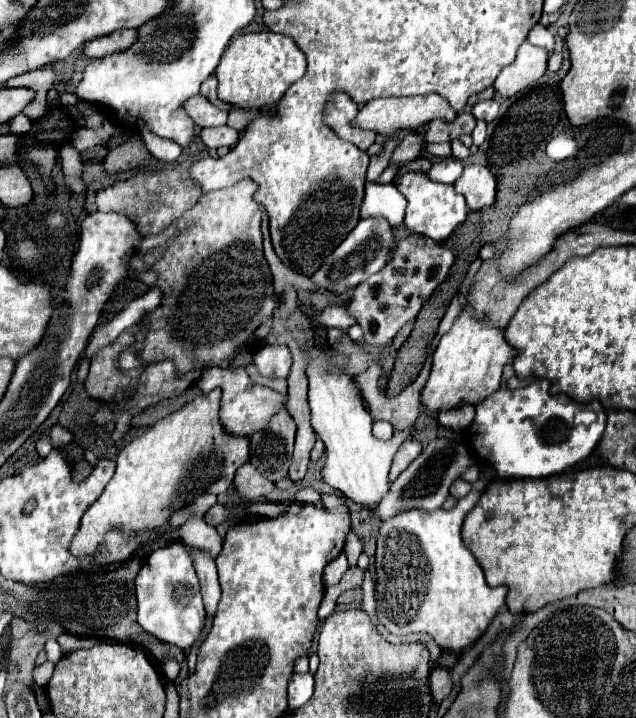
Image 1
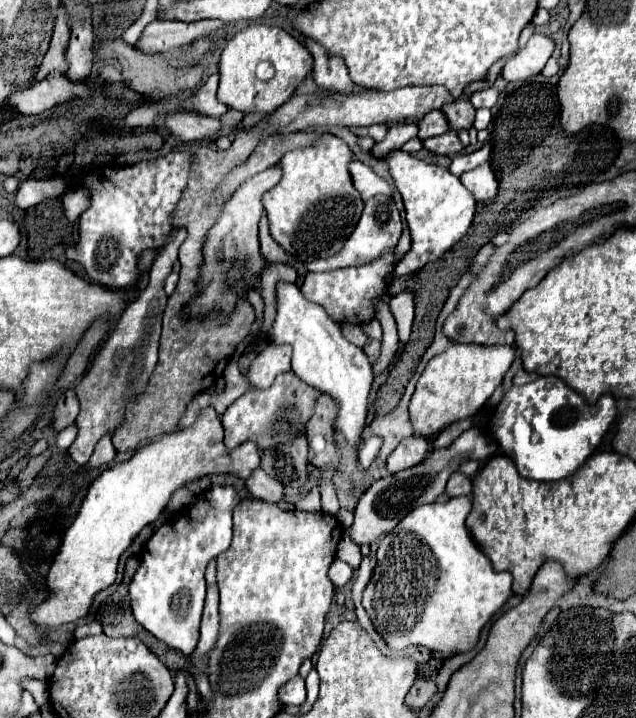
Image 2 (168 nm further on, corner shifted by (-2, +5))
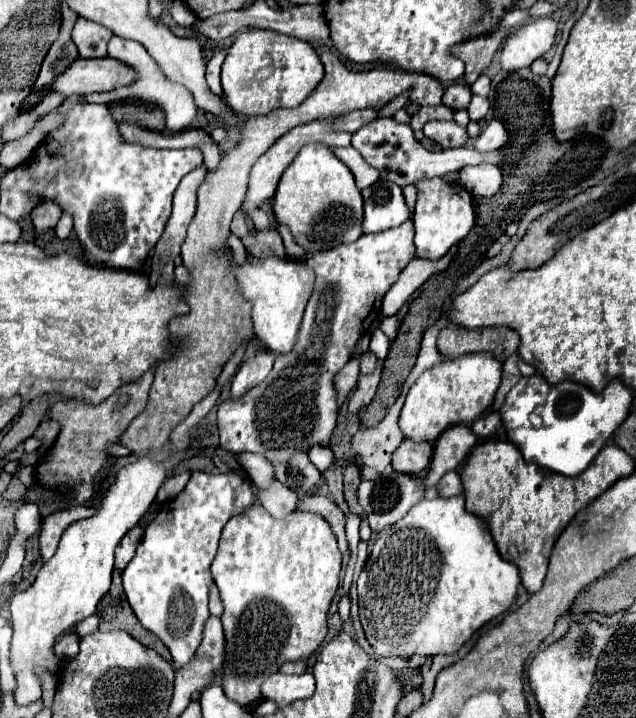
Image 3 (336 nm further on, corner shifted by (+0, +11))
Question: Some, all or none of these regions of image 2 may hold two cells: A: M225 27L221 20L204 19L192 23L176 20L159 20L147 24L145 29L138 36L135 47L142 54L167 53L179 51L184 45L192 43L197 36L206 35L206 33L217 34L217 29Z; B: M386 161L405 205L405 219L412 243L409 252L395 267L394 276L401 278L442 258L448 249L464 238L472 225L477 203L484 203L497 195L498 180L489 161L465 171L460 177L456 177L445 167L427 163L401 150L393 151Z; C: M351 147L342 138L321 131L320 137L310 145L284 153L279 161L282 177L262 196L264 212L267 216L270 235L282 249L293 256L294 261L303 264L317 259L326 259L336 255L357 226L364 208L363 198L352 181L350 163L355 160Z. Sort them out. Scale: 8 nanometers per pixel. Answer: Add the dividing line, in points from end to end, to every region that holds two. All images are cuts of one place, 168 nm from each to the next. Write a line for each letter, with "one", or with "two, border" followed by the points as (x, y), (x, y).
A: one
B: two, border (460, 177), (460, 182), (477, 202)
C: one

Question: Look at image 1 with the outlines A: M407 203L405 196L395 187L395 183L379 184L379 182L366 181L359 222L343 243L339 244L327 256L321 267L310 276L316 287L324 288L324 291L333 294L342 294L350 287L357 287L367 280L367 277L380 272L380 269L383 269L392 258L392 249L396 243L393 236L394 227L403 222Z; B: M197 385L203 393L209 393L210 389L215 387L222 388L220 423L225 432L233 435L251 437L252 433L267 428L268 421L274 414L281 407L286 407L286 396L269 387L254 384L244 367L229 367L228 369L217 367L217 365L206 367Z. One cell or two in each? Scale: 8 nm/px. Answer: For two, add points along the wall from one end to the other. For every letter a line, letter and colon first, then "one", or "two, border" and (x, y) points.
A: two, border (360, 218), (382, 216), (393, 227)
B: one

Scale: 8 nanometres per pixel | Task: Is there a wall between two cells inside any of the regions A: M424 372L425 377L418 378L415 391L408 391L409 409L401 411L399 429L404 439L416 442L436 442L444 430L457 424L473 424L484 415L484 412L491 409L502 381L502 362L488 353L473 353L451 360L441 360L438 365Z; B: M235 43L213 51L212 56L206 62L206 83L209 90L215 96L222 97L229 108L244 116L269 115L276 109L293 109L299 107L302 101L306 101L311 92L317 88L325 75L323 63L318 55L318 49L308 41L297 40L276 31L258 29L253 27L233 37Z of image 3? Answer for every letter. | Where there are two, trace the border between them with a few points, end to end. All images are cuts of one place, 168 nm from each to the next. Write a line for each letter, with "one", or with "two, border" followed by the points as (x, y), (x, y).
A: one
B: two, border (227, 47), (219, 75), (222, 96)

